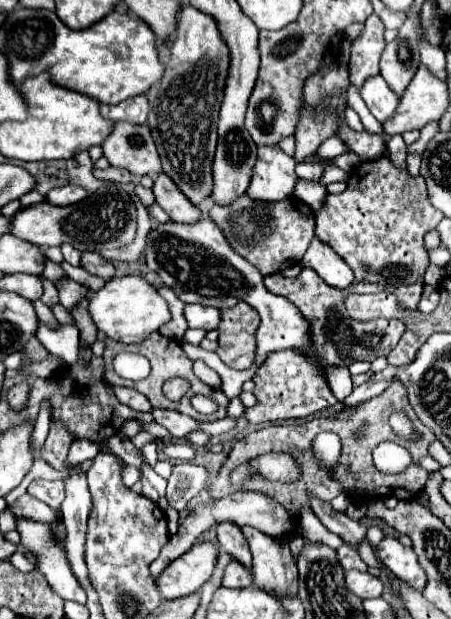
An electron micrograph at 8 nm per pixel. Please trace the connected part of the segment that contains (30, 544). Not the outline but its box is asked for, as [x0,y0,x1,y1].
[18,519,86,603]

